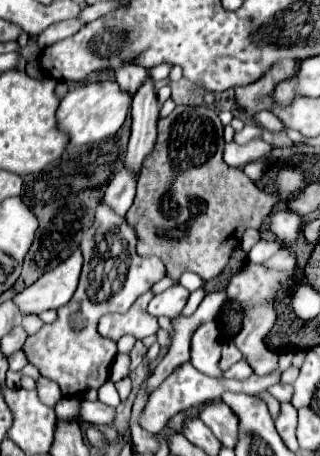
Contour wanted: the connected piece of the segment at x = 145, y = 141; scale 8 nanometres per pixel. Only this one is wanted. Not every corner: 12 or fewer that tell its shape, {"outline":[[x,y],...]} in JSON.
{"outline":[[152,80],[132,98],[126,162],[134,170],[156,140],[160,104]]}

